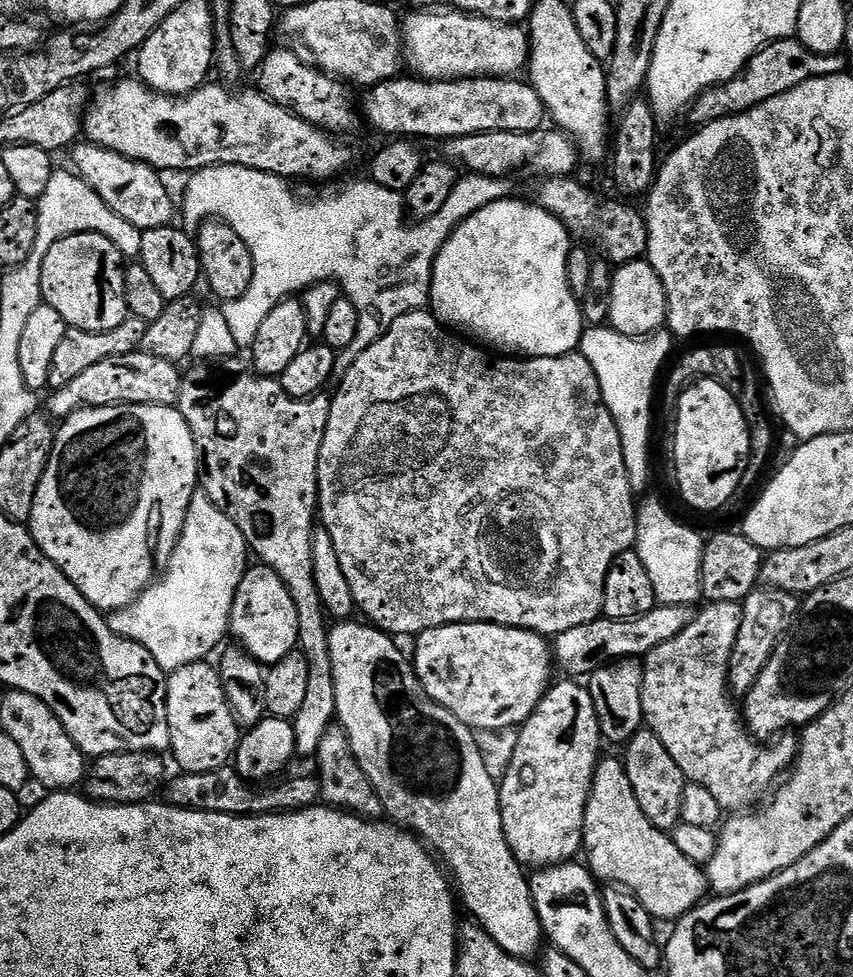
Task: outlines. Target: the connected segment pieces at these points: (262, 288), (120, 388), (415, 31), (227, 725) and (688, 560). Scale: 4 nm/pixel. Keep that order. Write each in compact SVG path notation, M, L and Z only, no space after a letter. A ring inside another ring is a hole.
M479 174L461 175L457 179L454 190L450 190L450 198L446 198L442 210L438 210L438 214L427 217L421 223L424 224L421 228L408 228L407 222L404 221L406 200L401 193L386 190L371 182L360 185L352 184L345 192L340 192L337 196L330 197L329 200L320 200L317 204L303 204L303 199L300 198L288 200L288 204L292 204L292 208L288 208L288 212L244 212L244 220L236 220L236 224L229 224L229 226L230 230L234 230L234 234L238 234L238 238L242 238L242 242L246 242L256 265L250 282L250 290L246 290L246 294L242 294L242 298L227 301L226 307L223 309L226 323L230 325L230 330L234 333L237 349L249 349L266 318L266 314L270 314L270 310L274 310L274 306L278 306L283 300L303 293L305 288L313 288L315 284L329 282L341 286L356 283L384 284L387 280L399 278L400 272L392 265L390 257L372 256L368 260L367 254L360 252L360 248L417 247L412 261L408 264L408 269L404 272L404 280L390 285L389 288L376 288L369 294L368 300L359 301L358 334L354 338L354 342L350 342L350 346L339 349L336 354L335 375L337 377L344 376L350 370L350 366L354 366L357 356L362 355L379 336L384 335L384 331L399 316L407 312L419 312L429 307L432 294L432 264L435 262L441 246L448 240L453 229L469 214L490 206L498 198L497 193L488 192L488 188L484 184L487 184L485 177ZM460 196L465 200L465 204L456 204L459 202Z
M137 350L130 354L111 356L94 366L89 366L84 373L78 374L74 382L55 389L48 400L47 411L57 418L63 418L83 406L101 408L106 404L157 404L175 405L180 398L182 377L173 361L158 358L154 354Z
M416 10L413 16L403 21L402 38L406 56L412 59L419 75L426 80L467 80L469 78L508 78L525 67L530 55L528 33L523 27L498 24L482 16L469 16L455 10Z
M195 662L182 666L167 677L168 681L168 729L172 739L170 756L176 759L181 773L185 772L213 772L225 767L235 757L236 747L240 745L242 729L237 724L232 708L224 693L220 681L220 673L208 662Z
M656 496L641 499L636 514L636 543L634 550L638 558L642 558L642 566L646 566L646 574L650 574L650 582L654 586L657 605L686 604L693 605L694 600L700 600L700 558L704 553L704 540L688 524L675 520L668 513L668 508Z

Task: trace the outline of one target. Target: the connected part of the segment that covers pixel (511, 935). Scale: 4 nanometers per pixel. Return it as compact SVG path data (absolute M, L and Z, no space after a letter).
M337 623L329 631L328 645L334 670L335 719L348 735L354 758L360 763L366 778L370 778L384 812L392 815L389 817L397 825L411 830L425 845L435 849L442 860L444 855L443 863L450 872L452 867L455 887L459 895L460 892L464 895L465 906L480 919L477 920L479 927L488 932L490 938L506 950L506 954L532 958L528 956L541 951L544 927L536 913L529 877L506 842L498 780L488 773L488 764L476 741L477 733L454 718L450 710L428 697L416 677L413 661L409 657L407 660L403 650L396 648L397 641L389 633L367 623L352 623Z

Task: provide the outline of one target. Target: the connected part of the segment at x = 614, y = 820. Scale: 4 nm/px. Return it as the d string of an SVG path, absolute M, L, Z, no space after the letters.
M601 759L597 763L596 773L592 775L592 793L588 796L588 805L584 811L582 845L583 851L588 851L587 867L597 881L604 883L605 880L608 886L619 886L638 898L638 902L642 902L642 906L646 906L646 910L657 921L675 922L705 899L710 888L705 869L686 858L686 854L678 850L675 839L669 833L654 827L650 818L642 814L642 806L638 806L638 798L634 798L627 767L619 759L616 760Z

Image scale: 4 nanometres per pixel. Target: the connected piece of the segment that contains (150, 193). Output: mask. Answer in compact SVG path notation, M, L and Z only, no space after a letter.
M80 142L71 149L75 171L96 192L103 193L108 188L104 201L114 214L126 218L135 228L166 228L173 223L172 200L168 188L160 181L161 173L149 164L139 164L137 160L126 158L117 152L99 148L96 144Z

